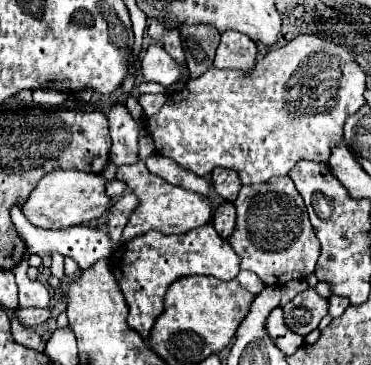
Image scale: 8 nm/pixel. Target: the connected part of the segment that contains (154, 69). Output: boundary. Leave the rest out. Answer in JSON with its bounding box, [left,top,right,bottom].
[141,45,191,87]

